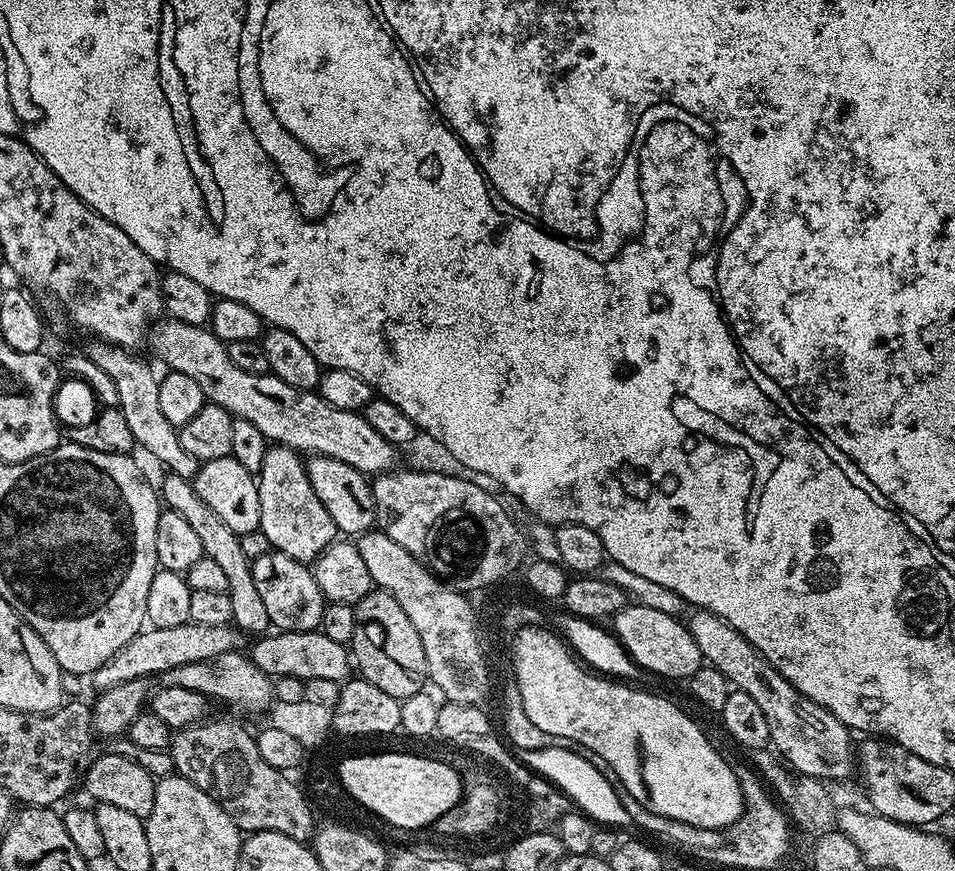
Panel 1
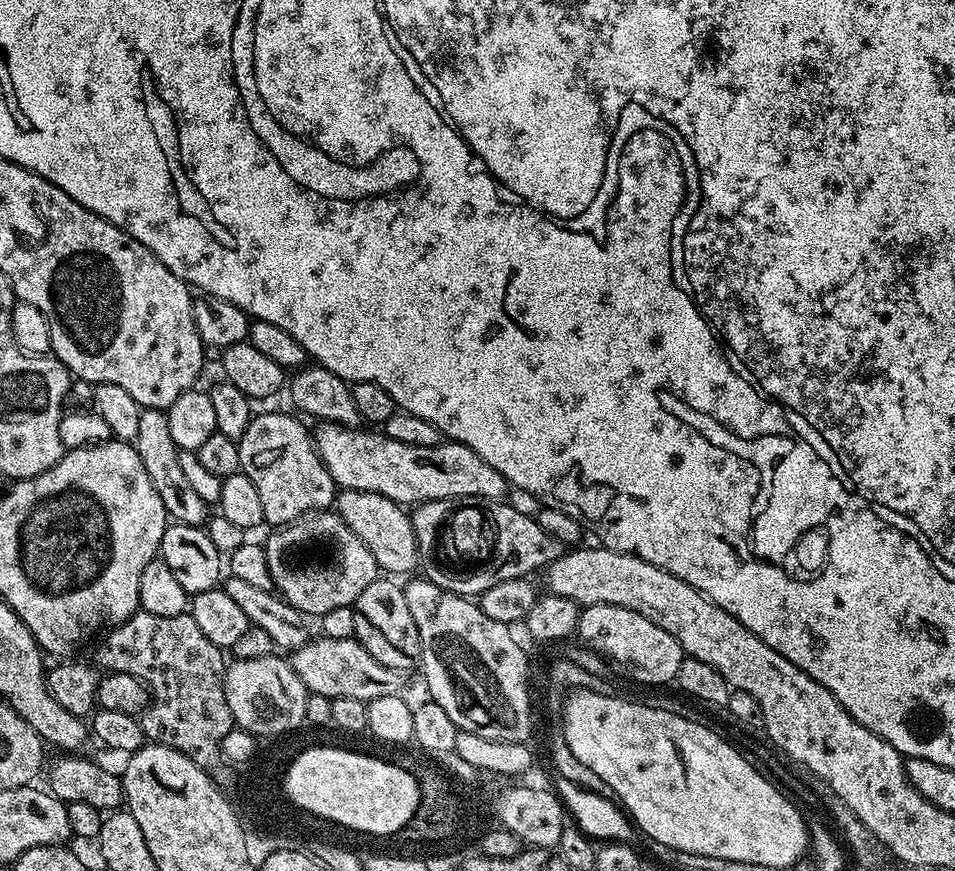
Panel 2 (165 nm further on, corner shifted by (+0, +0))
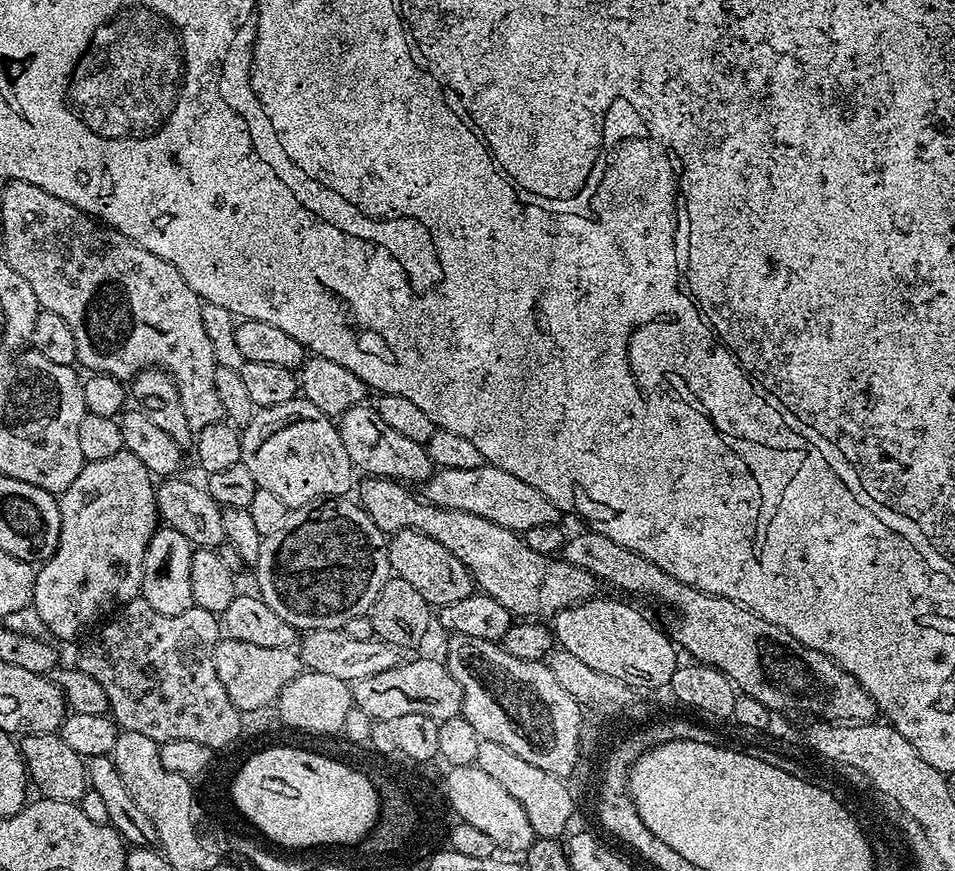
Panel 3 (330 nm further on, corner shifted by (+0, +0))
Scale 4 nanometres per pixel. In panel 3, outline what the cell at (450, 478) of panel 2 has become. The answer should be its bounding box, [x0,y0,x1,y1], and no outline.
[426,464,558,534]

